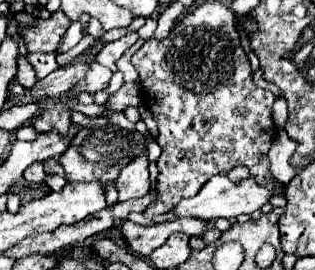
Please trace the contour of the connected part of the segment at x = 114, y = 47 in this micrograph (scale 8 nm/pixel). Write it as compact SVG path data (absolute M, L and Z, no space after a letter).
M128 32L126 36L122 36L122 38L118 38L118 40L106 44L106 46L98 52L96 62L100 62L102 66L106 66L106 68L110 68L110 70L114 72L116 60L118 60L136 40L138 40L138 32Z

